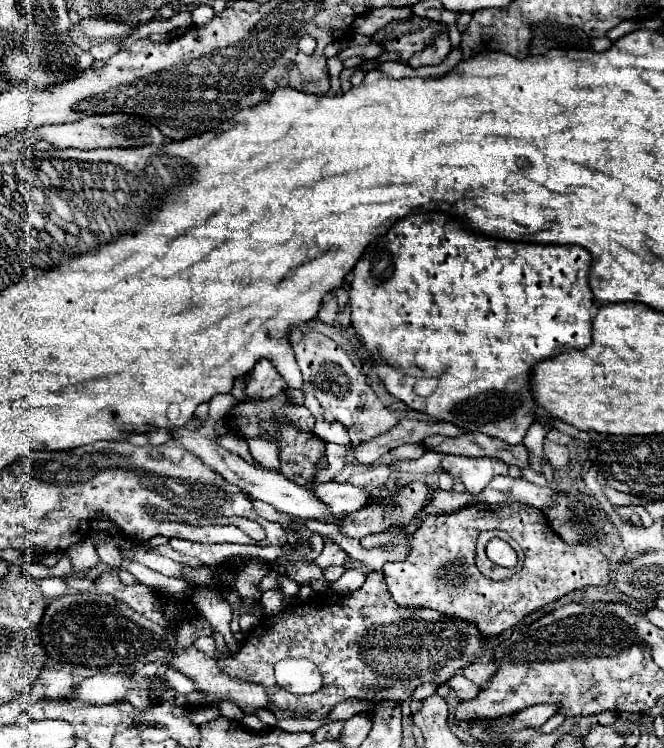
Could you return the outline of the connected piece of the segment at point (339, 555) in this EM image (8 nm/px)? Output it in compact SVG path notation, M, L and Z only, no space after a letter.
M326 540L326 544L324 544L324 550L320 552L320 556L316 558L316 560L312 560L314 564L318 564L320 568L328 568L328 566L344 566L344 564L348 564L348 554L340 548L340 546L336 546L336 544L332 544L330 540Z

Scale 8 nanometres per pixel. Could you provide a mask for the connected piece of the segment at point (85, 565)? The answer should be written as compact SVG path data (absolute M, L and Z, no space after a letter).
M86 538L86 540L82 540L80 544L76 544L76 546L72 546L70 550L68 550L68 554L70 554L70 558L72 558L72 572L70 572L69 577L78 577L83 572L90 570L90 568L94 568L96 564L100 564L100 558L98 558L98 554L96 554L96 548L94 548L94 544Z

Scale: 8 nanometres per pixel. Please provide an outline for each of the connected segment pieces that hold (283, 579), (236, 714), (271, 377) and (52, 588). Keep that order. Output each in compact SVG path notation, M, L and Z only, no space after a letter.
M280 576L278 578L278 586L284 590L286 596L290 596L290 598L296 598L298 596L298 584L294 580L290 580L288 576Z
M222 702L219 704L220 714L227 717L230 720L235 720L237 723L243 723L244 726L244 718L248 718L248 716L256 716L254 714L244 714L240 708L238 708L232 702Z
M260 360L252 372L252 376L246 382L246 396L244 402L256 402L256 400L272 400L280 392L286 392L288 386L280 374L276 374L276 368L268 360Z
M51 577L37 579L37 584L40 586L40 590L42 590L42 594L44 594L46 600L56 598L56 596L62 596L66 592L64 578Z

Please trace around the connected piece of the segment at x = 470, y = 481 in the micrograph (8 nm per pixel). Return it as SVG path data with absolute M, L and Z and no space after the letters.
M446 454L442 468L450 474L452 480L462 482L466 486L466 492L470 494L484 490L494 476L508 474L508 466L496 458L460 458Z

